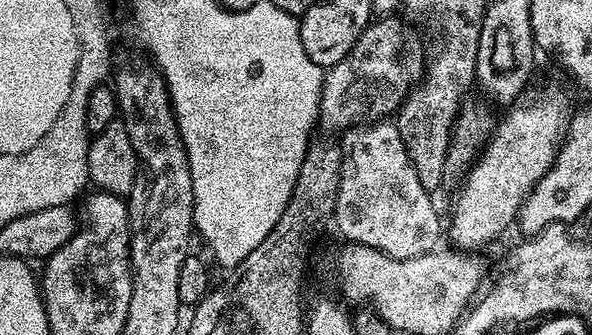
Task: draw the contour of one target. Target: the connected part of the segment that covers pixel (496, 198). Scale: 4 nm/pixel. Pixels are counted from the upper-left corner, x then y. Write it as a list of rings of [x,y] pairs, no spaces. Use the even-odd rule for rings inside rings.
[[[546,86],[543,90],[531,89],[523,93],[519,101],[505,111],[503,118],[499,117],[496,129],[490,141],[483,147],[481,154],[475,160],[466,177],[458,186],[448,210],[448,238],[455,247],[463,252],[482,252],[489,242],[494,242],[509,226],[515,225],[524,200],[532,192],[534,185],[552,168],[558,156],[566,130],[570,127],[572,109],[570,98],[558,86]]]

